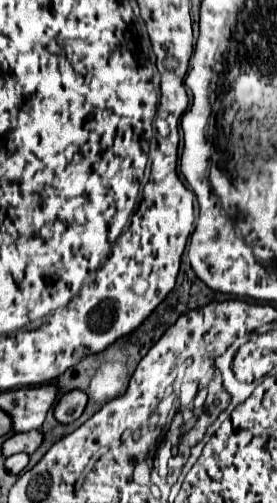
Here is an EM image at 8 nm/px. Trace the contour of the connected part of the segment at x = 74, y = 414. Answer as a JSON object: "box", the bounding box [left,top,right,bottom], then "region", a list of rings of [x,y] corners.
{"box":[53,390,87,424],"region":[[[71,390],[57,400],[57,404],[53,406],[53,416],[61,424],[75,422],[83,414],[85,404],[87,404],[87,394],[81,390]]]}

